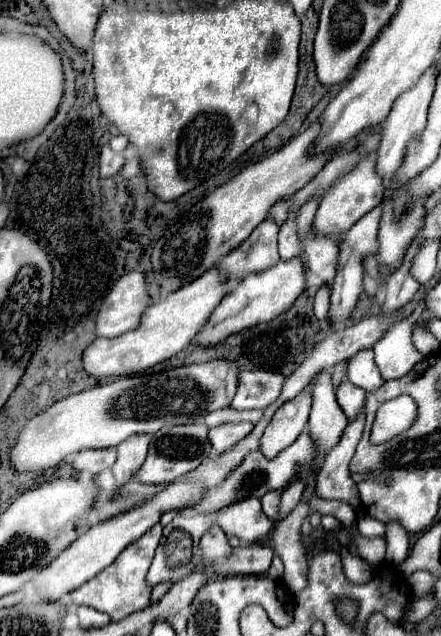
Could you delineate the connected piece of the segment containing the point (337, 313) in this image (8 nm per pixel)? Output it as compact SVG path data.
M379 207L375 211L369 211L363 219L359 219L359 223L355 223L355 227L351 227L345 235L343 235L343 243L339 245L339 267L337 267L337 277L333 281L333 289L331 289L331 309L329 309L329 317L333 323L343 323L345 319L349 319L361 291L363 291L363 255L373 253L375 255L375 231L379 229Z

